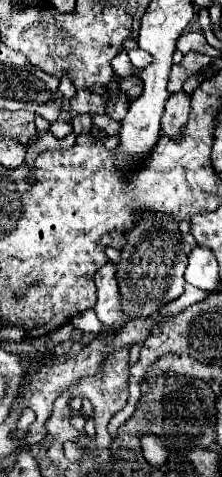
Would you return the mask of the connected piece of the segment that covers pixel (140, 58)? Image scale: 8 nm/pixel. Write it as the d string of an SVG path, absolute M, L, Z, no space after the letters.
M132 48L132 50L128 50L128 54L130 54L132 64L138 68L144 68L150 64L150 54L146 54L146 50L142 50L142 48Z

